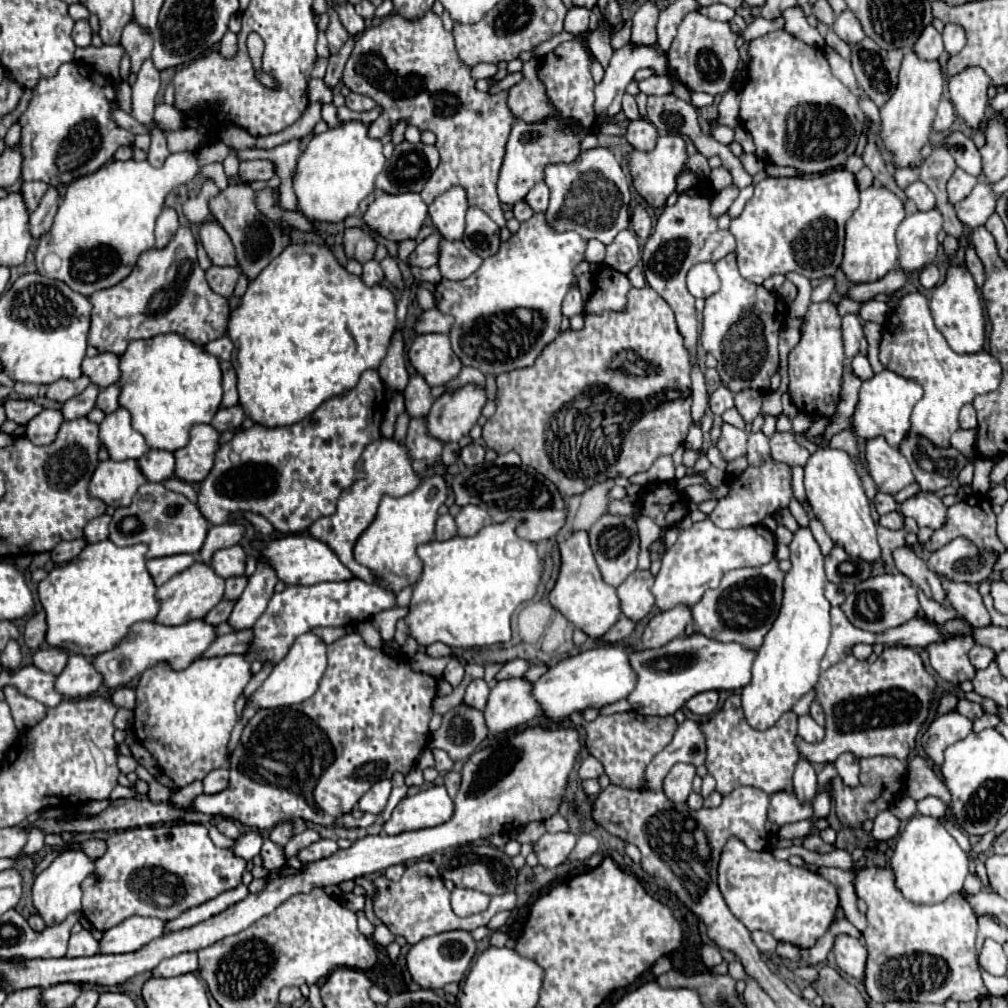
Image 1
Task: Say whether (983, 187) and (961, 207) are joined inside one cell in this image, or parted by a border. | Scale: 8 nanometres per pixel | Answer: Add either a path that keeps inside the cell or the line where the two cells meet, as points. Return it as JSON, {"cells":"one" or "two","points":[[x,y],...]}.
{"cells":"one","points":[[973,199]]}

